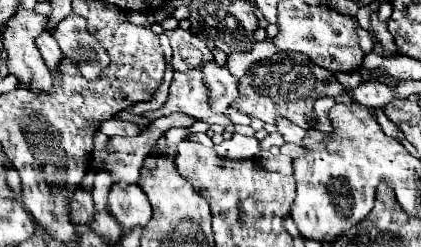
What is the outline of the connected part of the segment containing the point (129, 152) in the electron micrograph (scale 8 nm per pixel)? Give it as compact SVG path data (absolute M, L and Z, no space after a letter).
M175 112L175 114L169 114L169 116L163 116L163 118L153 120L141 134L137 134L137 136L133 136L133 138L123 138L123 136L111 138L109 144L107 144L103 150L95 150L95 152L93 152L91 168L97 170L97 172L99 172L99 170L109 170L113 184L119 184L119 182L135 184L137 178L139 178L139 170L141 170L141 166L143 166L143 160L145 160L147 156L151 156L151 150L155 148L157 140L159 140L161 136L165 136L167 130L171 130L171 128L189 128L189 126L193 126L195 122L197 122L197 120L193 120L189 114L179 114L179 112Z

